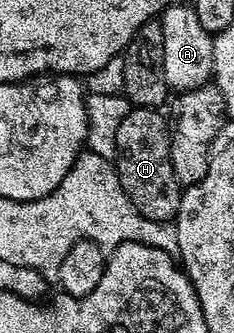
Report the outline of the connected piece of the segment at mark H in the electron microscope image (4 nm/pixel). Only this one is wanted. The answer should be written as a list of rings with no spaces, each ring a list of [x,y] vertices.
[[[157,108],[130,109],[123,124],[119,124],[119,136],[115,136],[115,144],[117,145],[115,165],[119,184],[123,184],[123,192],[127,192],[131,204],[135,204],[139,213],[147,216],[147,220],[173,222],[179,212],[183,187],[175,176],[175,168],[171,168],[171,144],[169,143],[171,126],[166,115],[164,118],[161,113],[162,111]]]

